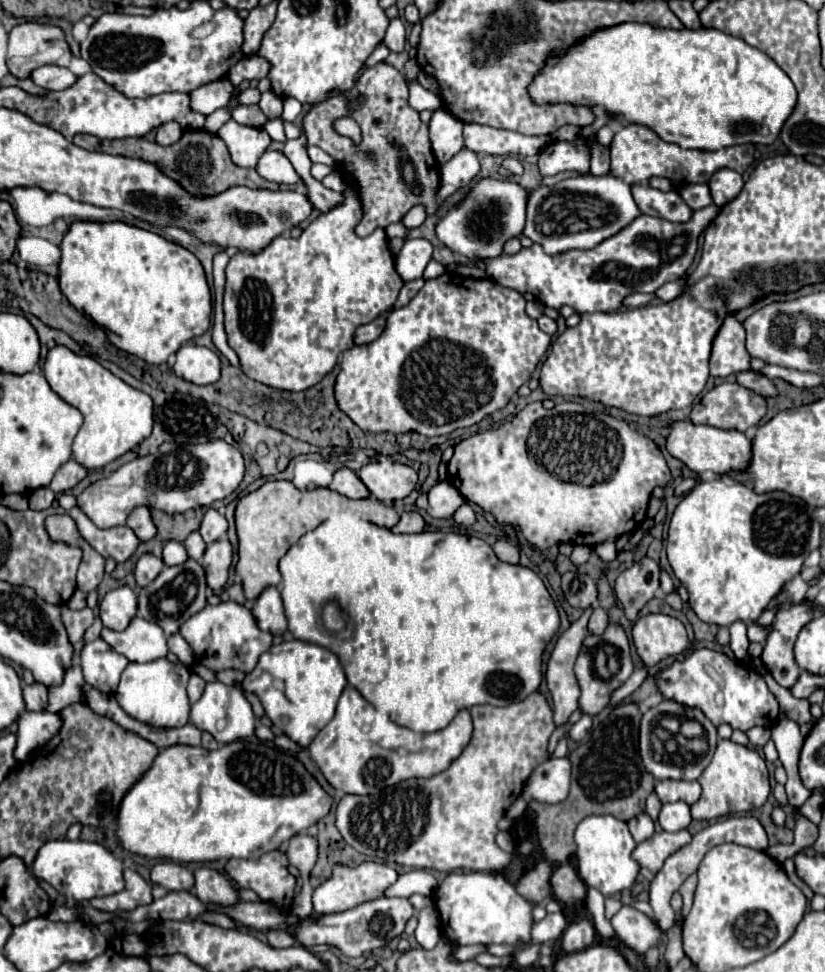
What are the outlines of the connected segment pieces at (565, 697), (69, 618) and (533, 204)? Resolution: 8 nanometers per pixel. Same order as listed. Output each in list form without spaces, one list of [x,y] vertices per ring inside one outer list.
[[[592,607],[584,610],[584,614],[558,638],[554,650],[552,650],[552,656],[550,656],[550,662],[548,662],[548,668],[546,668],[546,680],[548,680],[548,688],[552,692],[552,702],[554,702],[554,722],[556,726],[564,726],[570,718],[570,714],[578,708],[578,698],[580,698],[580,688],[578,688],[578,682],[576,682],[576,676],[574,676],[574,662],[578,658],[578,652],[580,652],[580,646],[582,646],[582,640],[586,638],[588,634],[588,620],[592,614]]]
[[[62,606],[62,620],[64,620],[64,626],[68,630],[68,636],[70,636],[70,642],[78,642],[82,640],[86,628],[92,626],[94,622],[94,614],[90,608],[82,608],[82,610],[70,610],[68,606]]]
[[[612,174],[606,176],[576,176],[560,180],[554,188],[538,188],[528,198],[524,236],[540,244],[546,254],[562,254],[568,250],[588,250],[602,240],[618,234],[640,210],[632,198],[630,184]]]

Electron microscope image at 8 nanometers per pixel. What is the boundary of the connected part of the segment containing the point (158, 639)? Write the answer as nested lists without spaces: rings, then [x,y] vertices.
[[[138,616],[124,632],[104,628],[102,640],[106,640],[116,652],[126,656],[130,662],[150,662],[168,654],[168,644],[162,628]]]

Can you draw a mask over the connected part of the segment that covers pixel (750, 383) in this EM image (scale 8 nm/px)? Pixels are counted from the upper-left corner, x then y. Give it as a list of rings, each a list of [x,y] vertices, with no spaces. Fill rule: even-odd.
[[[740,372],[740,374],[736,376],[736,380],[738,380],[740,386],[744,386],[744,388],[756,392],[756,394],[760,394],[762,398],[772,398],[772,396],[776,396],[776,386],[774,386],[774,382],[768,380],[766,376],[762,376],[762,374]]]

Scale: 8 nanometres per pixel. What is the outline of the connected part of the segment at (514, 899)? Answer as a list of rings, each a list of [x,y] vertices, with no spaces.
[[[452,872],[438,886],[434,900],[440,914],[440,930],[454,946],[518,944],[530,940],[530,930],[534,924],[532,904],[522,898],[502,874]]]

